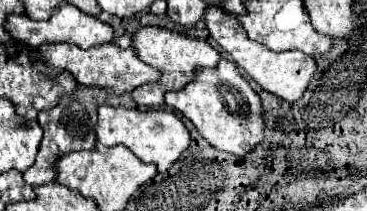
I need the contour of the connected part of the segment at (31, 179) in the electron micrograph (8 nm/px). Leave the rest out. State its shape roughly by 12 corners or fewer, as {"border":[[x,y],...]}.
{"border":[[70,95],[38,113],[44,139],[28,185],[54,181],[56,155],[94,149],[86,111]]}

